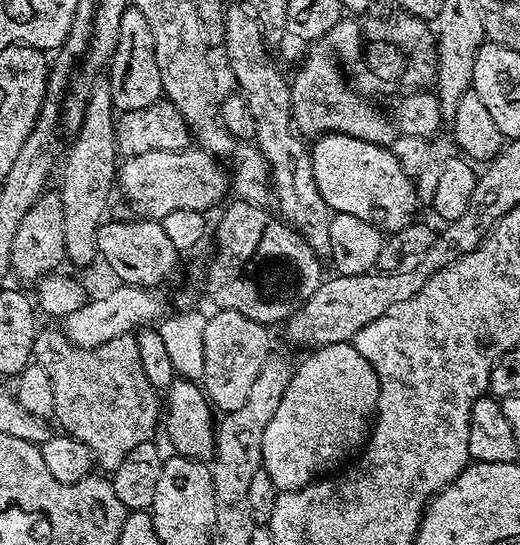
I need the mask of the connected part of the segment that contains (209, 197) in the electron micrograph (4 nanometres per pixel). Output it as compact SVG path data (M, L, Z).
M189 146L178 150L154 150L146 154L129 156L118 168L118 192L131 205L133 213L145 220L163 220L174 210L194 210L207 213L224 195L230 192L230 176L219 159L211 152L204 151L199 146Z

